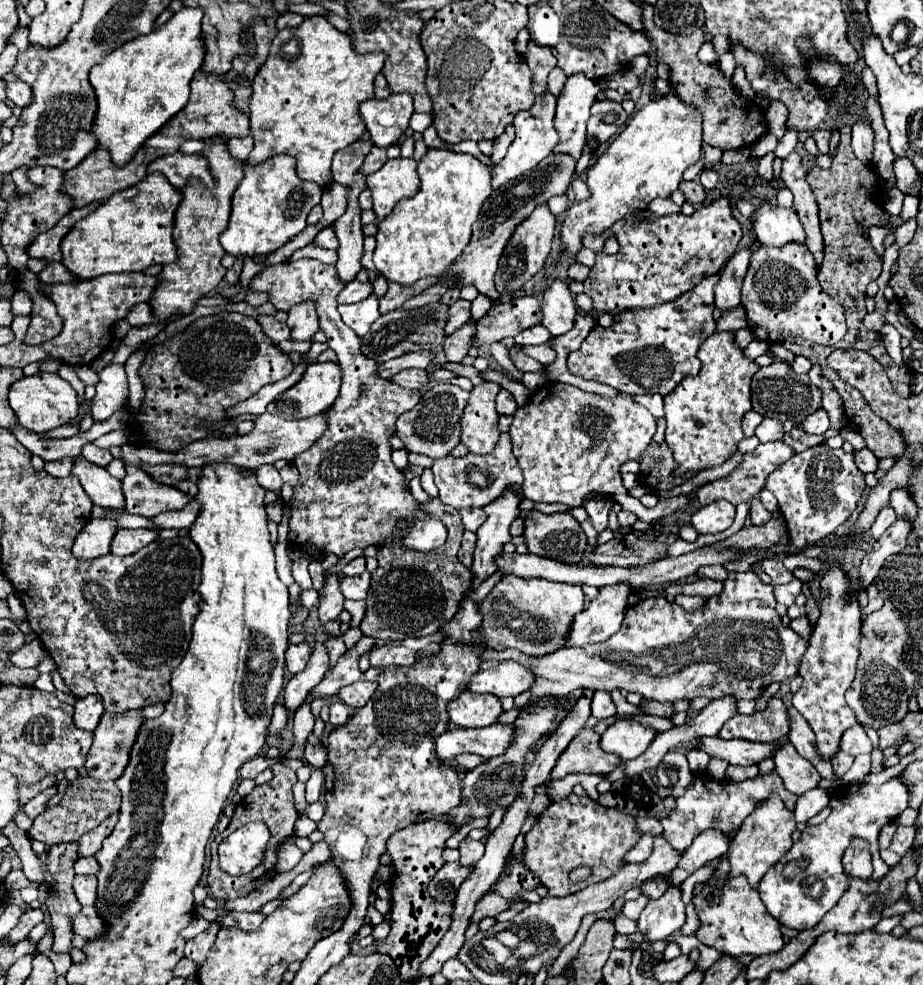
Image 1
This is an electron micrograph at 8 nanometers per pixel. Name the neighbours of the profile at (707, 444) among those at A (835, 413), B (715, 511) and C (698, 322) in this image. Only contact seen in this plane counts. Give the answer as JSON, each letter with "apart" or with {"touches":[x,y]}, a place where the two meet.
{"A":"apart","B":"apart","C":{"touches":[697,372]}}

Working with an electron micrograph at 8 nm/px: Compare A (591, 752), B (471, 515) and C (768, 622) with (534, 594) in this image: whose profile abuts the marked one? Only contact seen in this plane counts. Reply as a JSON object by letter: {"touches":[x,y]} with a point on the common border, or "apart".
{"A":"apart","B":"apart","C":{"touches":[522,651]}}

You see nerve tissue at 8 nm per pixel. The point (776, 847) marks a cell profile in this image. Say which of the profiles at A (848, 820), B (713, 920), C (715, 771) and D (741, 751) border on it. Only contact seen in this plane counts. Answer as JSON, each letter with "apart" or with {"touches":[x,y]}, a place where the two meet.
{"A":{"touches":[774,865]},"B":{"touches":[746,880]},"C":"apart","D":"apart"}

